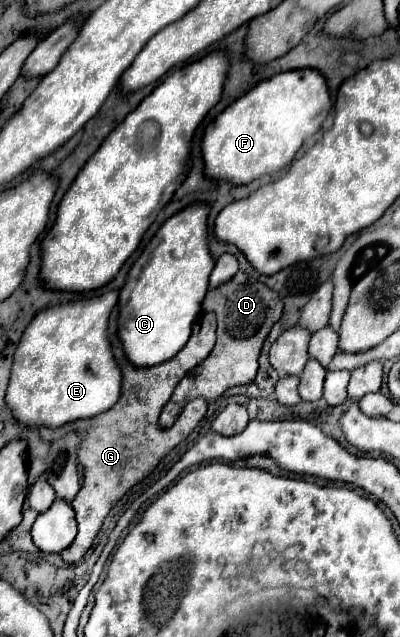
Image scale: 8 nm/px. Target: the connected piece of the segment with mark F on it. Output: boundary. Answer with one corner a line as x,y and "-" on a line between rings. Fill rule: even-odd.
301,68
279,72
229,104
229,108
207,126
201,144
205,174
217,180
227,178
229,182
257,180
263,174
275,174
293,160
305,138
321,128
329,112
333,112
333,102
327,78
319,70

